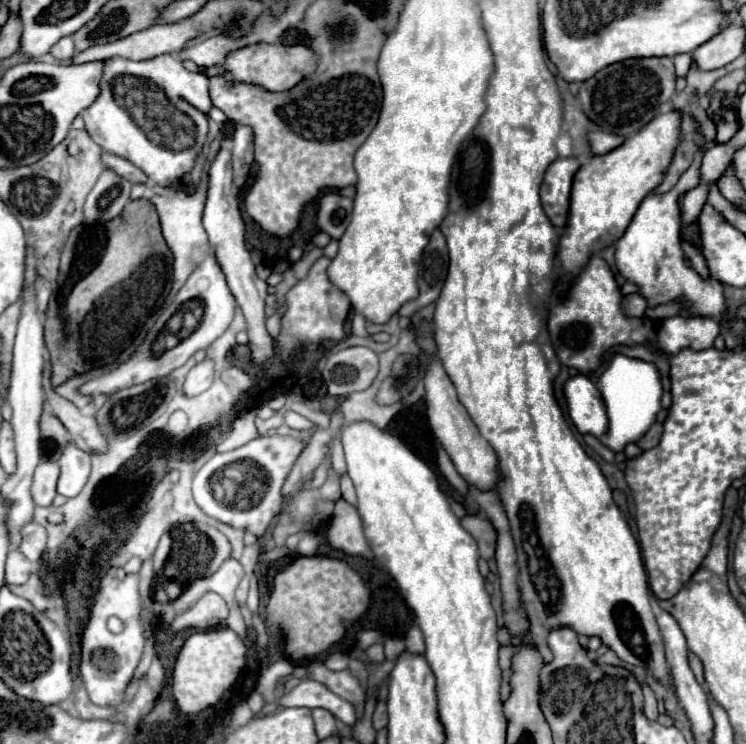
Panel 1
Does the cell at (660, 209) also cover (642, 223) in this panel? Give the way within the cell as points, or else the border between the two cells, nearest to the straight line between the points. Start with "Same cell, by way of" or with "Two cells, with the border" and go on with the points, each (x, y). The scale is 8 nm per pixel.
Same cell, by way of (651, 218)

